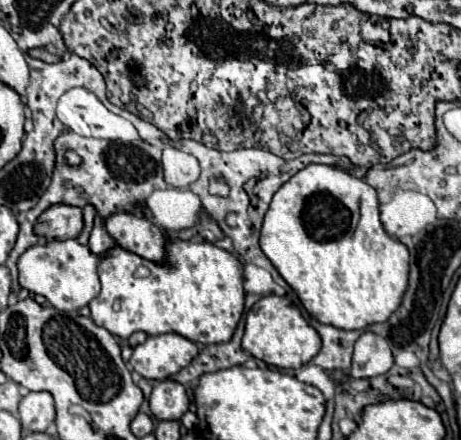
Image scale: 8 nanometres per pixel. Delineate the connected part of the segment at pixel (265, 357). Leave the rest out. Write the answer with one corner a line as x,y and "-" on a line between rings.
266,295
246,315
246,331
242,347
256,359
280,369
298,369
320,351
320,335
302,317
302,311
286,297

